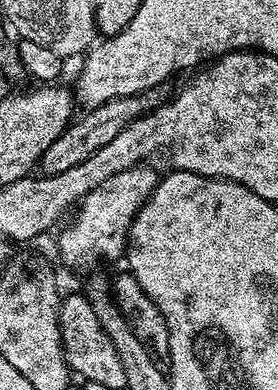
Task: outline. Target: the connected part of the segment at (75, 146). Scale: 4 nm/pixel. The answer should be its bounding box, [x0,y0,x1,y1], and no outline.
[39,87,167,175]

